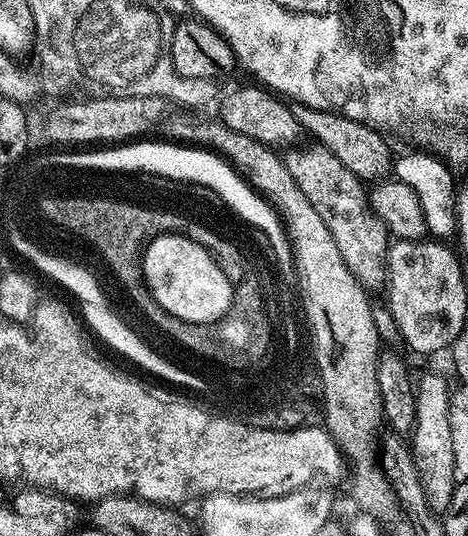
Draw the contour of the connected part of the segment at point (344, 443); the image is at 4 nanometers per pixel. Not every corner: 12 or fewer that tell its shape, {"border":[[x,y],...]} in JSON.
{"border":[[219,118],[184,141],[222,156],[291,244],[325,427],[385,515],[372,435],[383,407],[373,300],[286,159]]}

